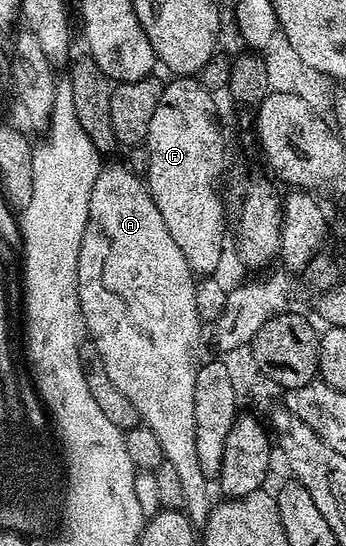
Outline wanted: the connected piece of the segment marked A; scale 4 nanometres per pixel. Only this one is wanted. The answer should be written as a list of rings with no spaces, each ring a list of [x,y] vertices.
[[[105,164],[101,168],[98,179],[94,179],[94,191],[90,191],[88,222],[86,223],[86,231],[82,235],[82,247],[78,251],[78,303],[82,311],[84,328],[90,338],[91,345],[96,348],[102,359],[106,375],[110,375],[110,383],[114,383],[114,387],[118,387],[118,391],[122,391],[122,395],[126,395],[126,399],[130,399],[130,403],[134,403],[141,422],[147,425],[150,431],[154,431],[154,435],[158,438],[158,444],[162,446],[166,464],[174,467],[178,480],[182,482],[183,512],[187,513],[193,526],[203,527],[208,522],[208,516],[212,514],[214,501],[213,498],[208,498],[210,479],[202,471],[202,463],[198,463],[198,443],[194,440],[194,379],[198,368],[196,352],[200,349],[200,328],[202,328],[202,322],[198,315],[196,282],[197,278],[193,274],[190,263],[186,263],[186,255],[182,255],[178,243],[174,243],[174,239],[170,235],[170,227],[166,227],[166,223],[162,219],[162,211],[158,211],[158,207],[150,195],[145,178],[129,169],[127,164]]]

